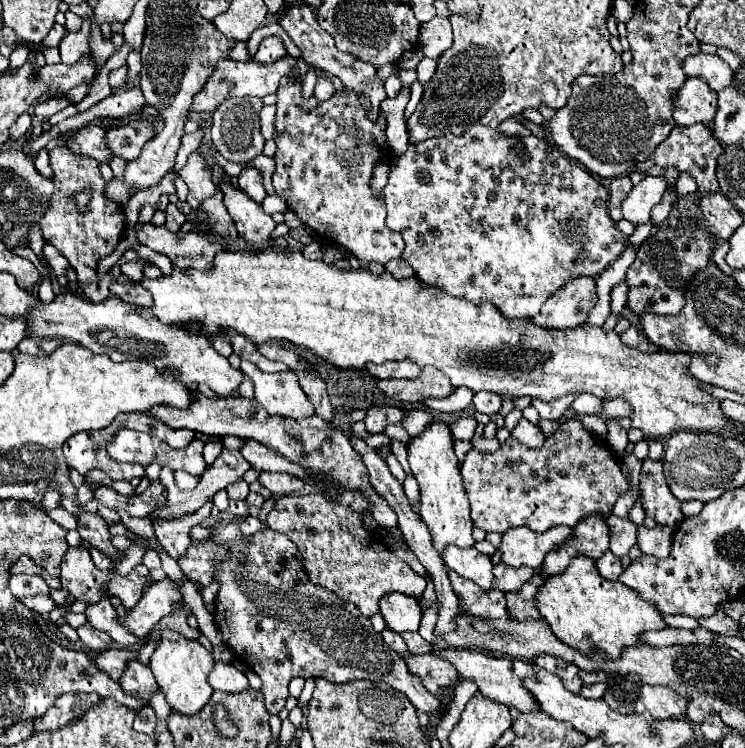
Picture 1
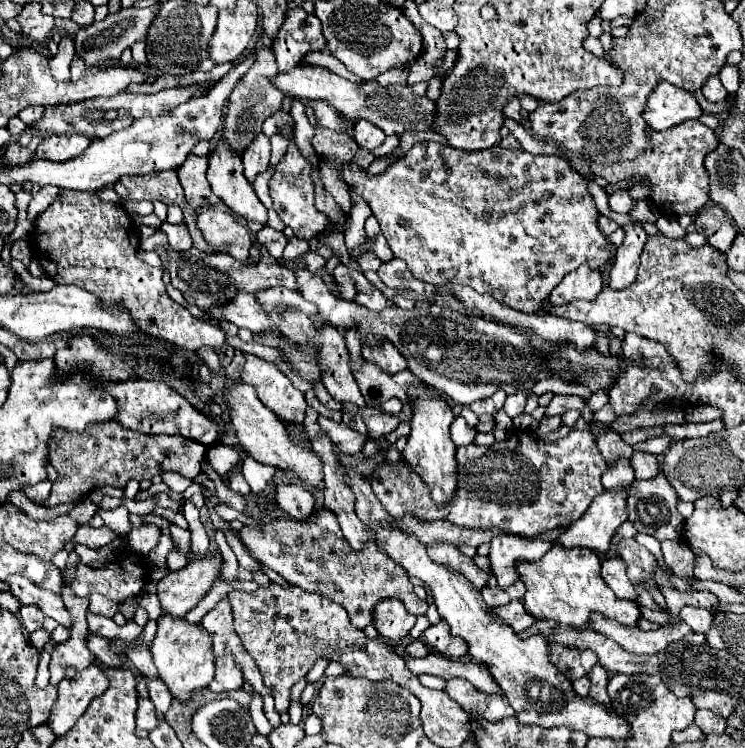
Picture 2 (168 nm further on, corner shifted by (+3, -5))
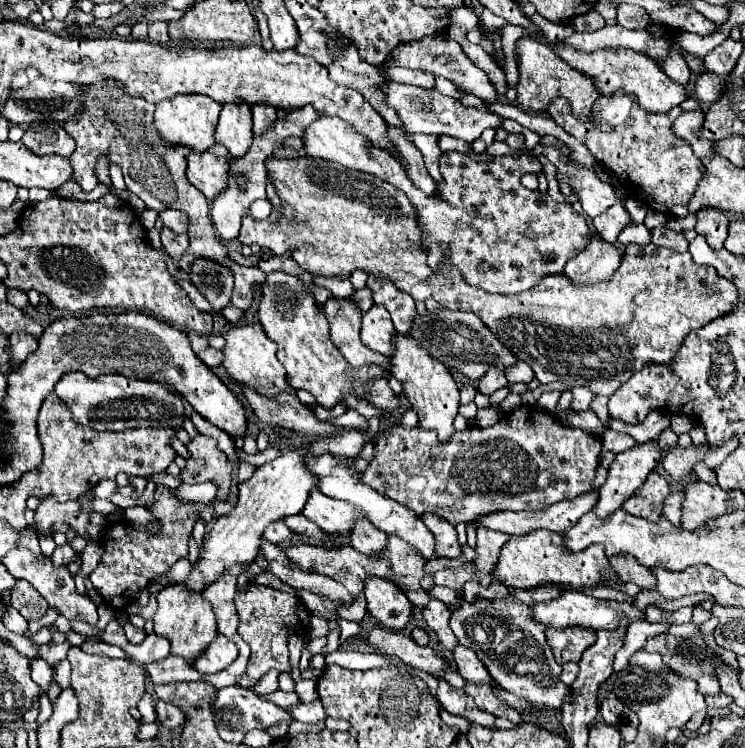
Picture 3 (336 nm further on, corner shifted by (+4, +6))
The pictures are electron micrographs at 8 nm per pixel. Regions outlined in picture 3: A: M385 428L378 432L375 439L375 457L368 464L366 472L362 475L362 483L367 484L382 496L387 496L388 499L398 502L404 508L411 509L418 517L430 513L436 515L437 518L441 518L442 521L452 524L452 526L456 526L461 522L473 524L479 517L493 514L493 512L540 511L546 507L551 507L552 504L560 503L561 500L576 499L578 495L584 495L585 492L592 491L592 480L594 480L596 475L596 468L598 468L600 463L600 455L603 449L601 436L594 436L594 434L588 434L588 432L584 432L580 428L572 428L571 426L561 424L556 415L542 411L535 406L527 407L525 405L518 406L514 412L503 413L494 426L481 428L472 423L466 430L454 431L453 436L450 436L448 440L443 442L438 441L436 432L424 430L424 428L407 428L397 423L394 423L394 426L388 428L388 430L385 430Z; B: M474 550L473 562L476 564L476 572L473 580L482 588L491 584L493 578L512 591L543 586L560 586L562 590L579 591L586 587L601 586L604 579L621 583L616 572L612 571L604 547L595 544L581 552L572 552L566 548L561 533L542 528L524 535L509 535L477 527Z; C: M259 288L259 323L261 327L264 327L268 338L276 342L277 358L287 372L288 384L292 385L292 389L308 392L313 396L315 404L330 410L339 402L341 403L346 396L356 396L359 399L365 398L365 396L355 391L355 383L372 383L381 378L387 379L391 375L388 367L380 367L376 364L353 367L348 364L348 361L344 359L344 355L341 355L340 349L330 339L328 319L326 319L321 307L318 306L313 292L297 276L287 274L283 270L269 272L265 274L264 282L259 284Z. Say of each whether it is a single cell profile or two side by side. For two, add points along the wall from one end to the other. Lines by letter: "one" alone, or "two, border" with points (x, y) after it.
A: one
B: two, border (510, 535), (501, 546), (497, 562), (491, 573), (493, 577)
C: one

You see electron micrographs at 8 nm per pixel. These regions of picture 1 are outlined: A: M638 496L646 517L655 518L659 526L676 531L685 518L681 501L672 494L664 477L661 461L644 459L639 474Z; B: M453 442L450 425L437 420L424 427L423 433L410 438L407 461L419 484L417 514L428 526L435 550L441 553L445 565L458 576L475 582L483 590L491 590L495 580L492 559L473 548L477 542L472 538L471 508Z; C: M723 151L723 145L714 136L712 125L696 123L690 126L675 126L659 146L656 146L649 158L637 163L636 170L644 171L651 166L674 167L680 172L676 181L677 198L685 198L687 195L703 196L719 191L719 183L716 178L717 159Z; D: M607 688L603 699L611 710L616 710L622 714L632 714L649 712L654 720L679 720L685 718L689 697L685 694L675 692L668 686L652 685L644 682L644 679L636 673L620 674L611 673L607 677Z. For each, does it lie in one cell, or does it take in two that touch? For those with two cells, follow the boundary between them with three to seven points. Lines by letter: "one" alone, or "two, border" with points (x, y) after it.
A: one
B: two, border (472, 547), (458, 547), (451, 544), (446, 545), (442, 553)
C: two, border (680, 173), (685, 172), (695, 182), (698, 193)
D: one

